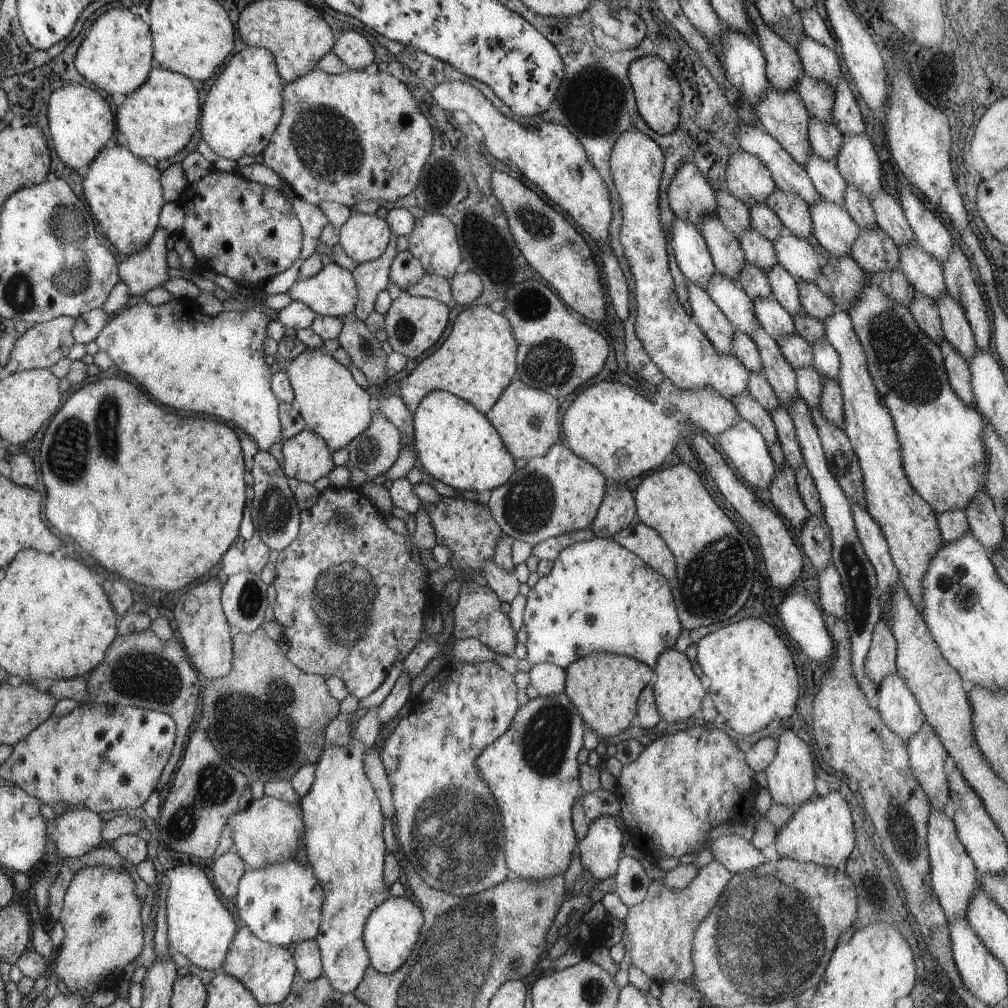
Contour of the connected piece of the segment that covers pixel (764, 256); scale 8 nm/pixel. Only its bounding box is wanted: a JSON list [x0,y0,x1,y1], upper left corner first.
[737,228,778,272]

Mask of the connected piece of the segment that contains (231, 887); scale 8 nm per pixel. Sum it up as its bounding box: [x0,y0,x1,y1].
[212,852,247,898]

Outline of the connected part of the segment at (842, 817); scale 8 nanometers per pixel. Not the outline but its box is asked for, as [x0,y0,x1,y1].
[776,791,854,869]

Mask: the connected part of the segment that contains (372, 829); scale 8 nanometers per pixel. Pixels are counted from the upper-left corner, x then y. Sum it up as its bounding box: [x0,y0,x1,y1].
[299,707,390,993]

